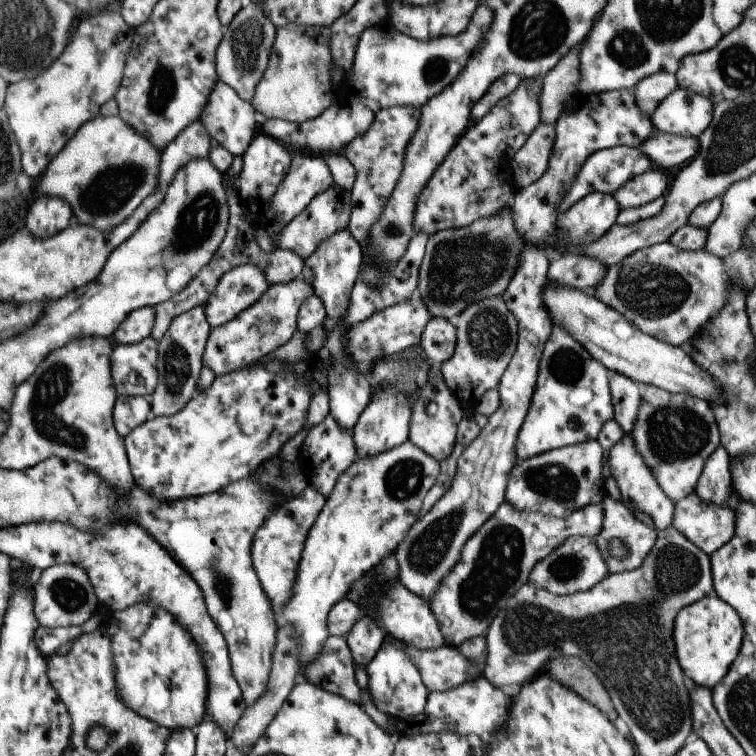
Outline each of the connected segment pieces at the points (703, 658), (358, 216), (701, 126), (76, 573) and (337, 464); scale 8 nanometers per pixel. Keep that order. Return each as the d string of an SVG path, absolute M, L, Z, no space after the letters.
M713 593L680 608L673 616L671 640L675 656L684 679L687 676L687 682L696 686L710 689L725 676L737 656L742 639L743 625L738 614L729 603Z
M399 106L377 111L367 132L361 136L355 136L349 144L345 144L341 152L355 170L355 180L350 190L350 217L346 229L360 248L367 246L367 240L369 240L367 232L373 226L373 222L381 216L381 210L401 176L405 146L411 140L413 132L417 130L419 109L415 106Z
M677 87L657 104L650 121L660 133L698 139L711 122L712 107L707 98Z
M53 564L41 571L39 580L33 585L33 614L39 627L78 628L93 613L100 611L93 588L85 572L75 564Z
M327 412L321 422L307 430L306 436L299 446L295 463L306 477L308 485L315 488L323 498L327 498L331 494L337 478L349 468L356 457L351 430L339 428L339 424Z

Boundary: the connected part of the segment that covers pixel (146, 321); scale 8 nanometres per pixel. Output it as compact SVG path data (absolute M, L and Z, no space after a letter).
M141 307L132 310L112 334L117 344L133 344L151 334L155 320L154 307Z

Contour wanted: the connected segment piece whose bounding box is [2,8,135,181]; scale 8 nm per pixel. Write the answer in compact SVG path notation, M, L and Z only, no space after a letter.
M105 8L105 12L95 14L87 22L77 24L75 32L71 34L71 40L67 40L65 50L61 51L49 68L31 80L22 80L7 85L2 109L7 116L7 124L17 140L21 170L29 178L34 181L39 179L49 161L57 156L77 128L85 121L97 116L101 106L114 98L121 82L125 56L132 47L134 35L134 29L121 18L120 12L107 12Z

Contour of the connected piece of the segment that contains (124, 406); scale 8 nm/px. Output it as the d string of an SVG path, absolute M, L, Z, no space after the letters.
M116 394L112 421L119 436L126 437L135 426L153 417L146 398Z

